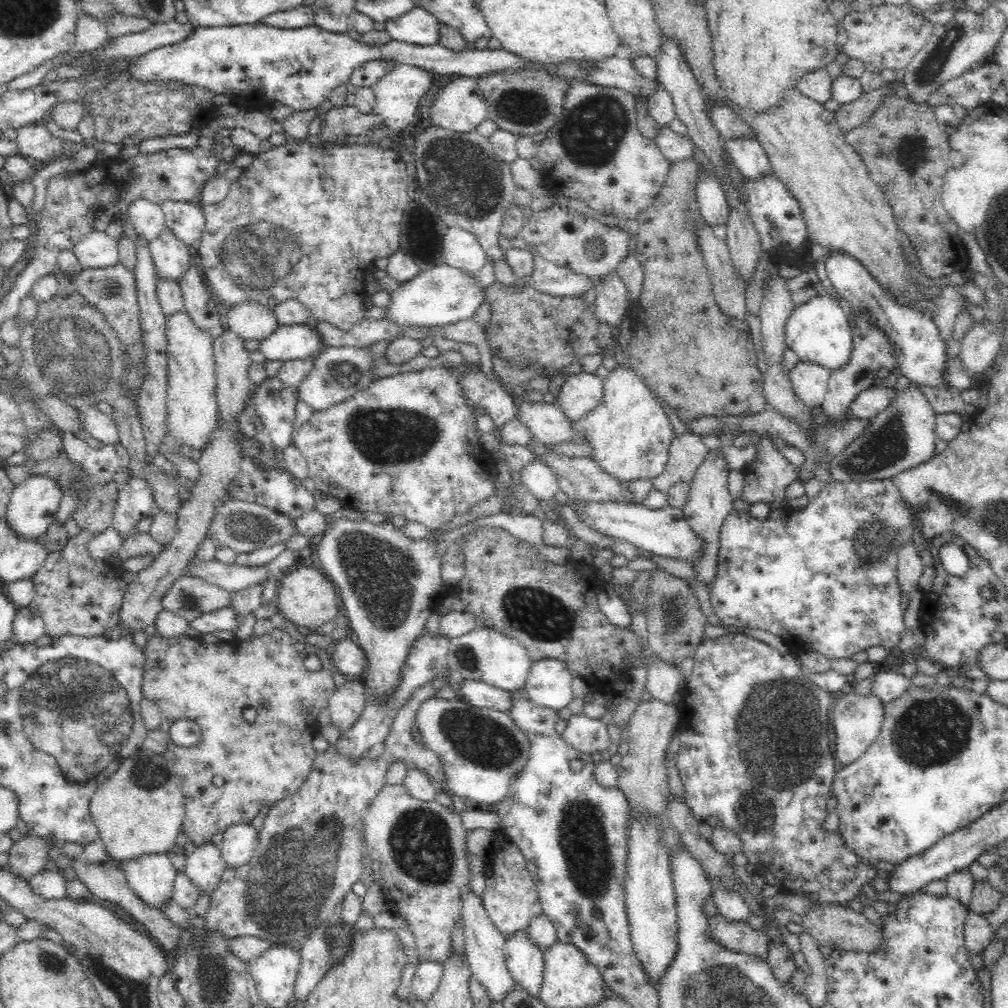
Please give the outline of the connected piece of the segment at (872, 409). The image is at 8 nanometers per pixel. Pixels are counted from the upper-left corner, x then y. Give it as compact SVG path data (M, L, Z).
M872 385L856 395L850 404L849 415L858 419L872 418L891 403L894 393L893 388Z

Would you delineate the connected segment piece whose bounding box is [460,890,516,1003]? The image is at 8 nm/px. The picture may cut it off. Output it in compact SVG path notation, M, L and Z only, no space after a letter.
M471 890L460 892L460 895L462 895L461 920L465 928L465 958L469 964L471 976L482 984L490 1000L502 1003L504 998L516 987L504 958L503 946L506 938L491 923L480 896L475 895Z

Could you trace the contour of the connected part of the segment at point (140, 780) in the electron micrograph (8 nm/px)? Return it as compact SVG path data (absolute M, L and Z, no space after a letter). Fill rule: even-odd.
M146 748L121 760L114 774L96 790L89 811L98 827L107 860L119 864L145 854L167 854L176 845L185 817L185 801L165 757Z

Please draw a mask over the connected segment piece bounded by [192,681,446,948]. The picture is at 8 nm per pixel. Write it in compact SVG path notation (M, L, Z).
M432 681L427 688L420 687L413 692L413 695L397 710L391 731L381 743L382 752L376 760L363 757L358 762L351 762L335 752L333 746L330 746L330 750L317 752L306 782L295 794L289 795L269 808L262 829L259 831L258 848L250 858L250 862L242 864L240 868L227 867L222 873L218 886L211 892L211 903L201 926L205 931L196 936L192 942L201 942L201 938L214 929L224 933L228 938L256 936L270 939L273 945L288 944L298 948L298 944L303 944L303 940L306 940L315 928L335 919L336 904L351 891L355 882L360 881L360 875L363 873L361 860L364 858L363 854L368 852L364 832L361 833L364 814L369 804L378 796L378 792L387 784L385 776L392 763L398 760L410 769L424 771L441 790L446 786L446 771L438 754L428 748L422 748L411 735L411 726L414 724L419 706L434 695Z

